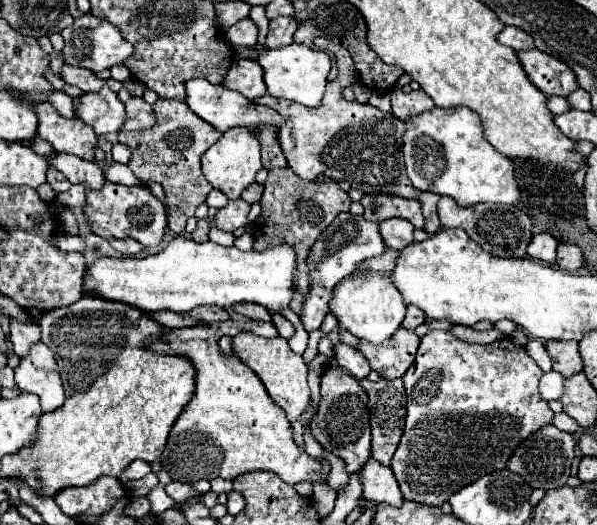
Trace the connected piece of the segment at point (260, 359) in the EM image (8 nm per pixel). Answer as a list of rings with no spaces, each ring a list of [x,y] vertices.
[[[243,331],[243,333],[233,337],[233,353],[249,369],[253,369],[257,373],[257,377],[263,381],[263,385],[269,391],[269,395],[273,397],[273,401],[287,413],[287,419],[291,423],[301,419],[301,415],[305,413],[305,409],[311,401],[309,387],[307,387],[309,369],[307,369],[303,357],[291,351],[287,339],[283,339],[283,337],[265,339],[265,337],[259,337],[259,335],[251,333],[251,331]]]

